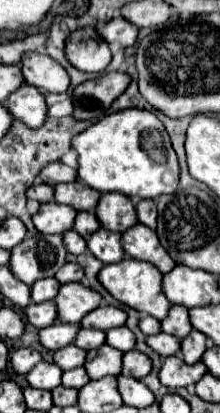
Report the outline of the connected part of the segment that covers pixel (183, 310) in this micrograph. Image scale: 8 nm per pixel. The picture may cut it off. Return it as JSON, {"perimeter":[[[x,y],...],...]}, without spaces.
{"perimeter":[[[171,305],[169,315],[161,321],[161,327],[165,333],[185,339],[189,335],[189,331],[193,329],[193,325],[189,321],[189,309],[185,305]]]}

